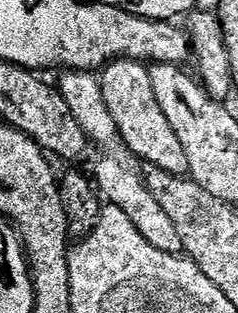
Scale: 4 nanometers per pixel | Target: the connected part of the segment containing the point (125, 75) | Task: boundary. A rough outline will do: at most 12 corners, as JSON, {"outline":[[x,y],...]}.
{"outline":[[112,60],[99,85],[126,151],[187,176],[148,65]]}

